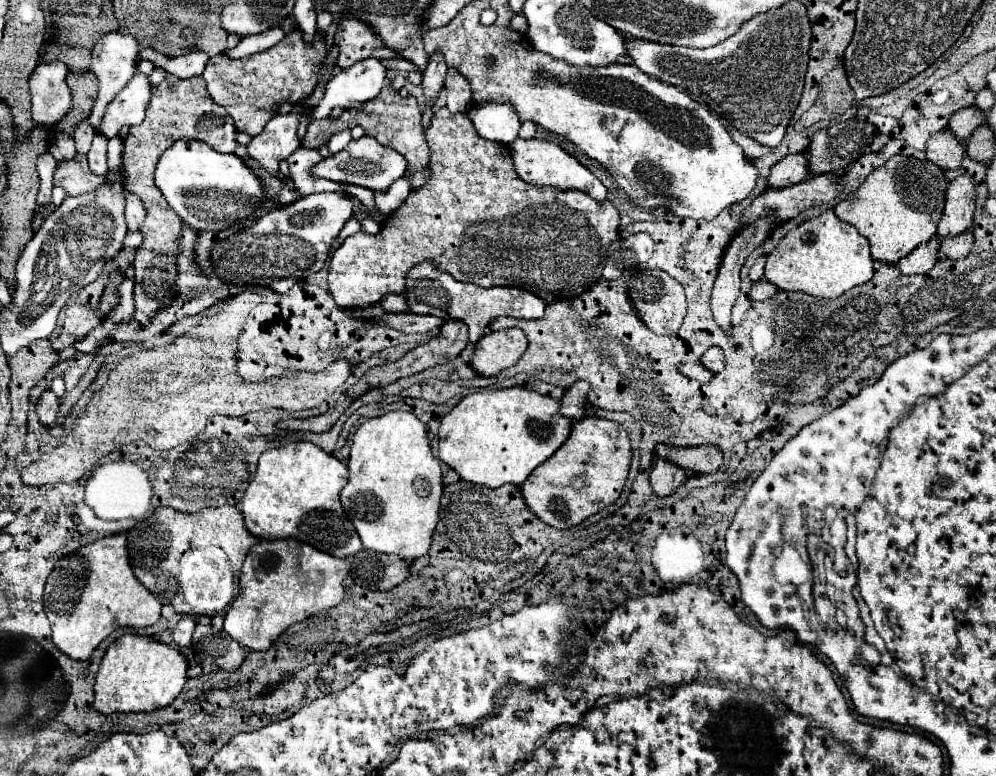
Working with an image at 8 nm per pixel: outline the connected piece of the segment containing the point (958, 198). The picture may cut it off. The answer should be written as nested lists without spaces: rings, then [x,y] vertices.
[[[961,175],[947,185],[945,211],[937,225],[939,237],[953,237],[973,227],[975,213],[975,181],[969,175]]]

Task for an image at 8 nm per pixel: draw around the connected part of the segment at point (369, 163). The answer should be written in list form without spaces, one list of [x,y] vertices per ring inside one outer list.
[[[361,137],[357,141],[349,141],[349,145],[337,153],[331,155],[327,159],[323,159],[317,167],[313,167],[313,175],[317,177],[325,177],[331,181],[341,181],[341,183],[353,183],[353,185],[361,185],[367,187],[371,191],[387,191],[391,187],[391,183],[399,177],[403,177],[407,173],[407,161],[401,153],[383,147],[381,143],[377,143],[371,137]]]

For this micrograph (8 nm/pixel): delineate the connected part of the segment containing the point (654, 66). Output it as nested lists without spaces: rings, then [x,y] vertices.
[[[767,11],[763,15],[757,15],[757,19],[743,23],[743,27],[719,47],[689,49],[673,45],[655,45],[643,39],[625,39],[625,49],[627,57],[633,59],[633,65],[649,77],[687,89],[695,101],[707,105],[709,111],[713,111],[717,117],[731,121],[731,125],[743,135],[755,139],[761,145],[777,147],[783,141],[785,129],[803,93],[809,61],[809,43],[811,23],[807,15],[791,15],[791,11]]]

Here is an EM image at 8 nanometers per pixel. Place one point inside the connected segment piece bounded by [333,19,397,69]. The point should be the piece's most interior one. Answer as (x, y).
(356, 41)

